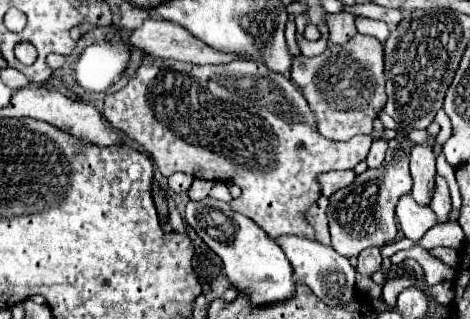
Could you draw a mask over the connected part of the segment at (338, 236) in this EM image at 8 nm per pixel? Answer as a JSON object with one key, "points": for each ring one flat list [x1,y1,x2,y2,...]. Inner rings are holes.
{"points":[[398,142,398,150,390,150,390,158,388,162,384,162,384,166,380,166,378,170,366,170,364,174,356,176,352,186,346,186,330,196,326,216,330,226,332,248,342,256,352,258,366,248,384,246,392,242,396,236,394,208,400,196,410,194,410,190,412,190,412,178,408,170,406,146]]}

